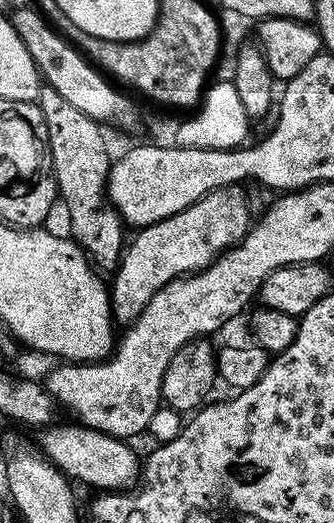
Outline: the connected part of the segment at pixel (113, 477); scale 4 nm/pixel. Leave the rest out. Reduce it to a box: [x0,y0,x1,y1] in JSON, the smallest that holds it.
[41,425,142,491]

